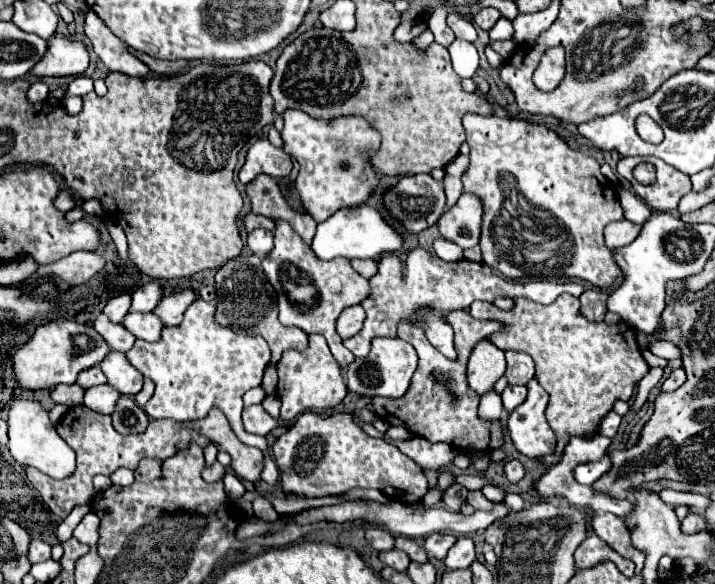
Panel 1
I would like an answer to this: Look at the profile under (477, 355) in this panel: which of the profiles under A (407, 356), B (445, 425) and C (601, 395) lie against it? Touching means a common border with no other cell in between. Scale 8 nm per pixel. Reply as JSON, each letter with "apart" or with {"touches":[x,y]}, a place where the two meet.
{"A":"apart","B":{"touches":[466,368]},"C":{"touches":[495,344]}}

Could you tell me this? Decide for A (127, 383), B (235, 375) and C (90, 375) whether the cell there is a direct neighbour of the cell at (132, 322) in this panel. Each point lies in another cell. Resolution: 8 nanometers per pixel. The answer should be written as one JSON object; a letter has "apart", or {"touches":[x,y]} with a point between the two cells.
{"A":"apart","B":{"touches":[152,341]},"C":"apart"}

